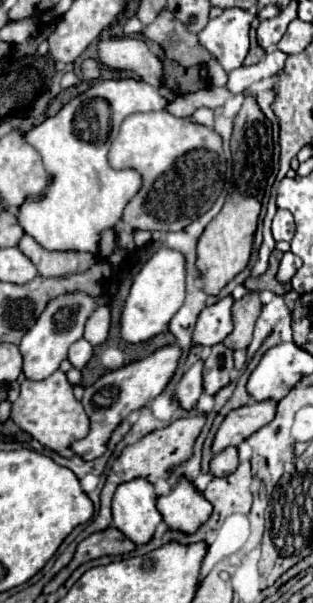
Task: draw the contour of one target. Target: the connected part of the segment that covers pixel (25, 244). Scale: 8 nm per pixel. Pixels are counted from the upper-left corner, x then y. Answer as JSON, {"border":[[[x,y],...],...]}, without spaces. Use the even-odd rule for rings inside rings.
{"border":[[[24,235],[18,247],[36,265],[42,277],[64,277],[64,275],[86,271],[92,267],[90,253],[48,251],[48,249],[42,249],[42,245],[38,245],[30,235]]]}

